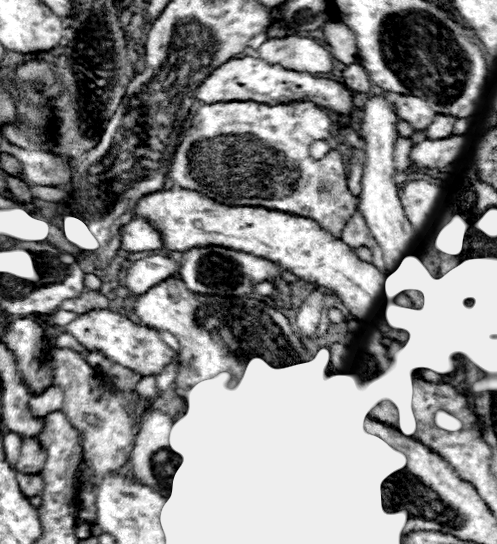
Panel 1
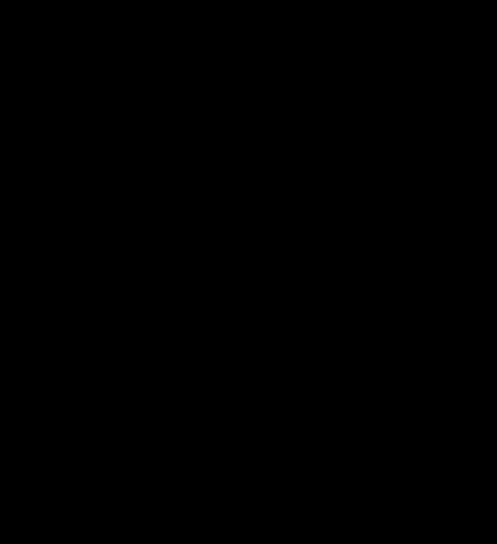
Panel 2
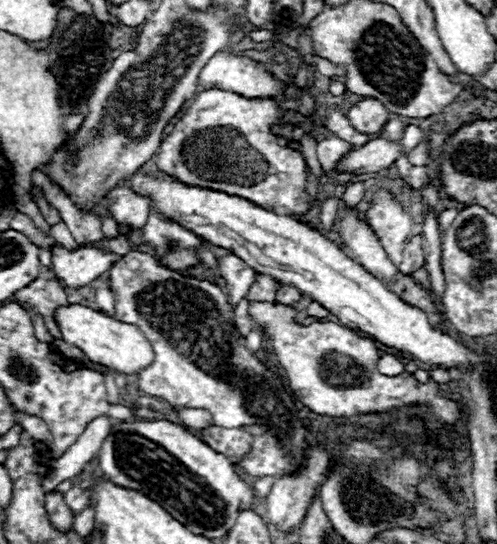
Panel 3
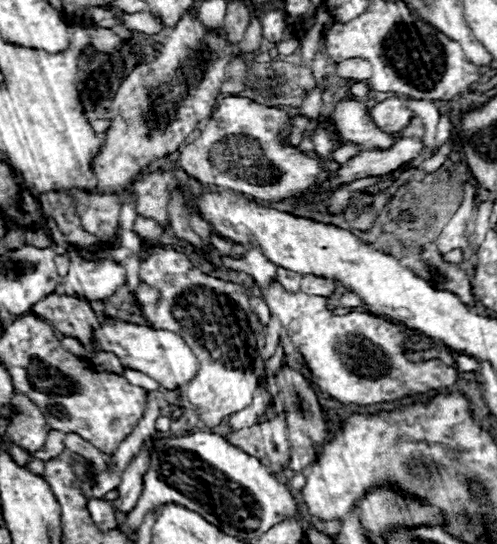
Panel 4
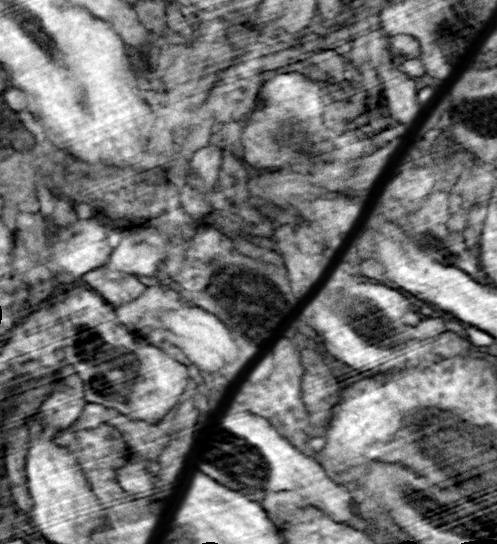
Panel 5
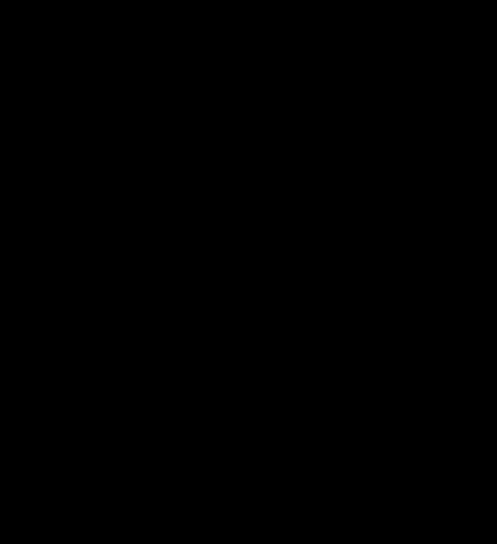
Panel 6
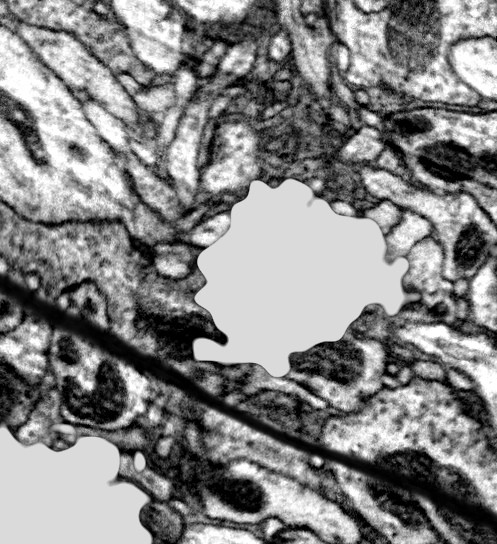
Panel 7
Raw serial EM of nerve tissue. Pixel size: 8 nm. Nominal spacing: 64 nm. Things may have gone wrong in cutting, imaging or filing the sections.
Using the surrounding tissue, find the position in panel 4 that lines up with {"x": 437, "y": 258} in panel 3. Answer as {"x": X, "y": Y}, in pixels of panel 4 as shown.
{"x": 474, "y": 243}

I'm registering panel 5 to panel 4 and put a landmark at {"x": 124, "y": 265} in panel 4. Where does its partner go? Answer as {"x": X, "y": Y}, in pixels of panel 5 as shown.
{"x": 168, "y": 242}

